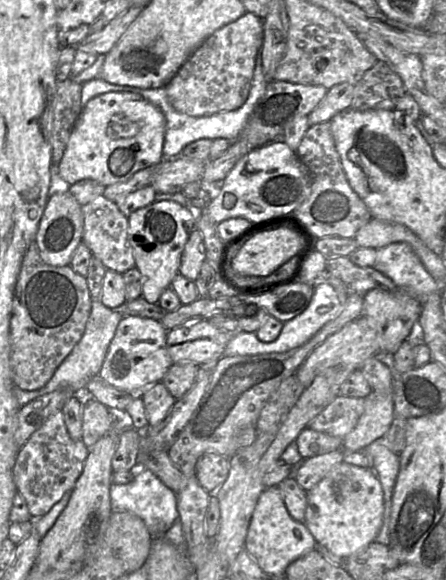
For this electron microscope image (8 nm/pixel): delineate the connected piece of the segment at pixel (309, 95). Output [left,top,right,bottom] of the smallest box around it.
[235,80,328,150]

